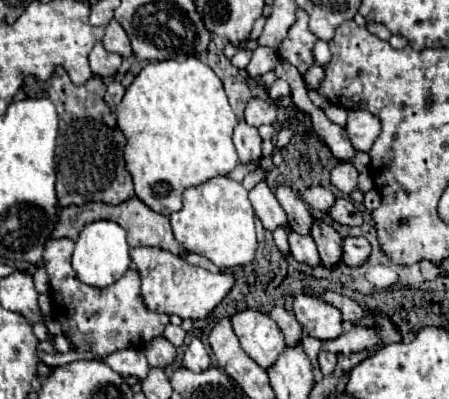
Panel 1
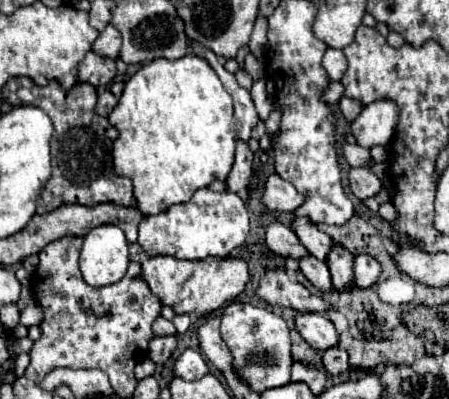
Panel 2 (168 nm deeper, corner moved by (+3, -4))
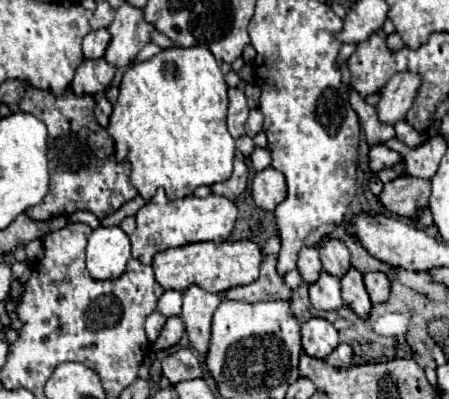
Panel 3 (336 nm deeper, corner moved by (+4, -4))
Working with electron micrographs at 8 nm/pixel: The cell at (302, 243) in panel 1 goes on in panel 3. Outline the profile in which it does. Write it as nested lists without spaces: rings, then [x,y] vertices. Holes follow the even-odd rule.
[[[322,272],[318,282],[310,286],[310,300],[316,310],[338,310],[344,306],[340,296],[340,280]]]

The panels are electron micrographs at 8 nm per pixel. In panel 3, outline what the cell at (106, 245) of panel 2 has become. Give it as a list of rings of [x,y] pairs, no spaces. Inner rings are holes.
[[[120,226],[92,232],[86,248],[86,266],[92,278],[114,280],[120,278],[130,260],[130,238]]]

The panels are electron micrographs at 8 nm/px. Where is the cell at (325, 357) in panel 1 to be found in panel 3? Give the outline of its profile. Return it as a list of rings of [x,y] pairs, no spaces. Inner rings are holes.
[[[338,344],[326,358],[326,362],[336,368],[348,368],[352,364],[352,348],[348,344]]]

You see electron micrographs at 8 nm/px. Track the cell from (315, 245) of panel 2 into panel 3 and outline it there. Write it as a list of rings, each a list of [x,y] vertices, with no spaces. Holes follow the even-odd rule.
[[[328,240],[328,242],[324,242],[320,246],[320,260],[322,260],[324,270],[328,274],[336,276],[336,278],[344,276],[352,268],[348,248],[340,240]]]

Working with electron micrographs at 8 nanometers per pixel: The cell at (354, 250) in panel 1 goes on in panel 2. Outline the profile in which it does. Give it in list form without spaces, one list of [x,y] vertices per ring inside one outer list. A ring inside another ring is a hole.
[[[359,254],[353,260],[353,278],[355,286],[373,286],[379,278],[381,266],[379,262],[369,254]]]

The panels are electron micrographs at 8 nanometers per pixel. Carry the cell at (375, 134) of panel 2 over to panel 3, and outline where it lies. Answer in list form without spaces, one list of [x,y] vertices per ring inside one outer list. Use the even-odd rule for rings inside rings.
[[[398,72],[394,74],[388,84],[382,88],[380,102],[376,106],[378,118],[386,124],[394,124],[404,120],[406,112],[410,110],[418,90],[422,84],[422,76],[414,72]]]

